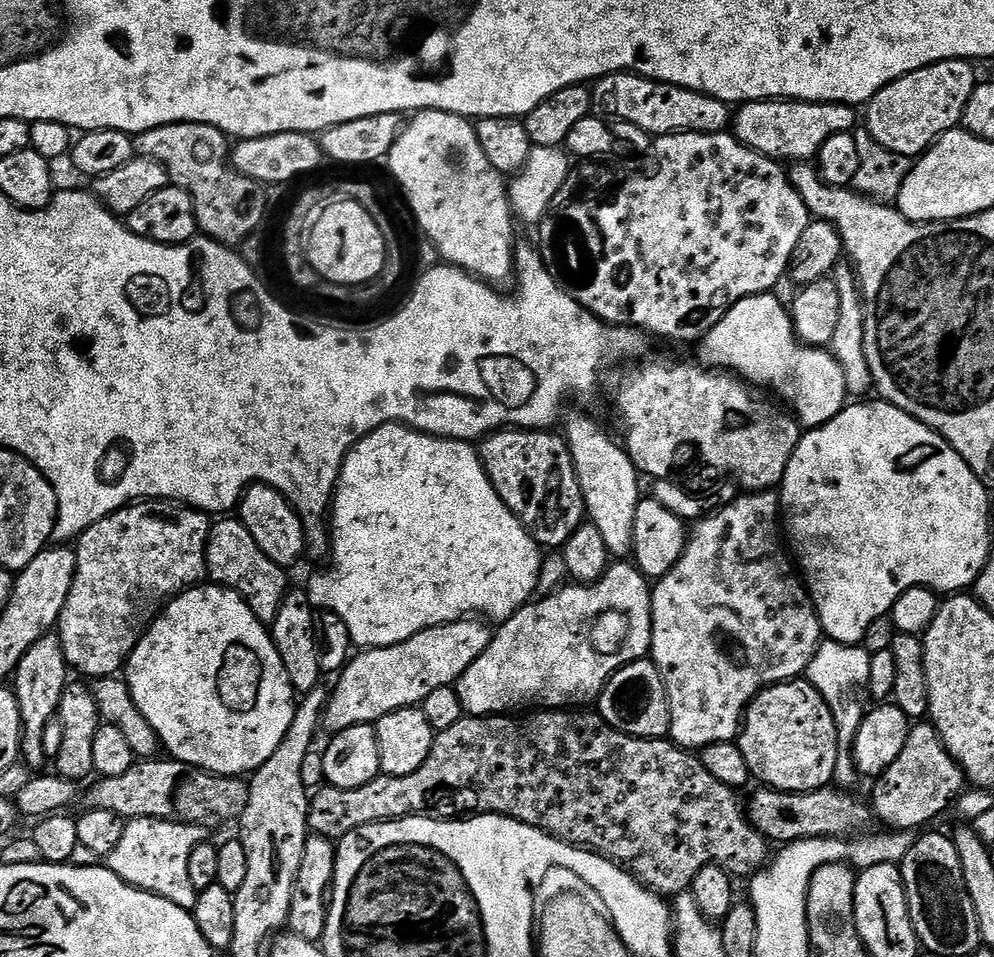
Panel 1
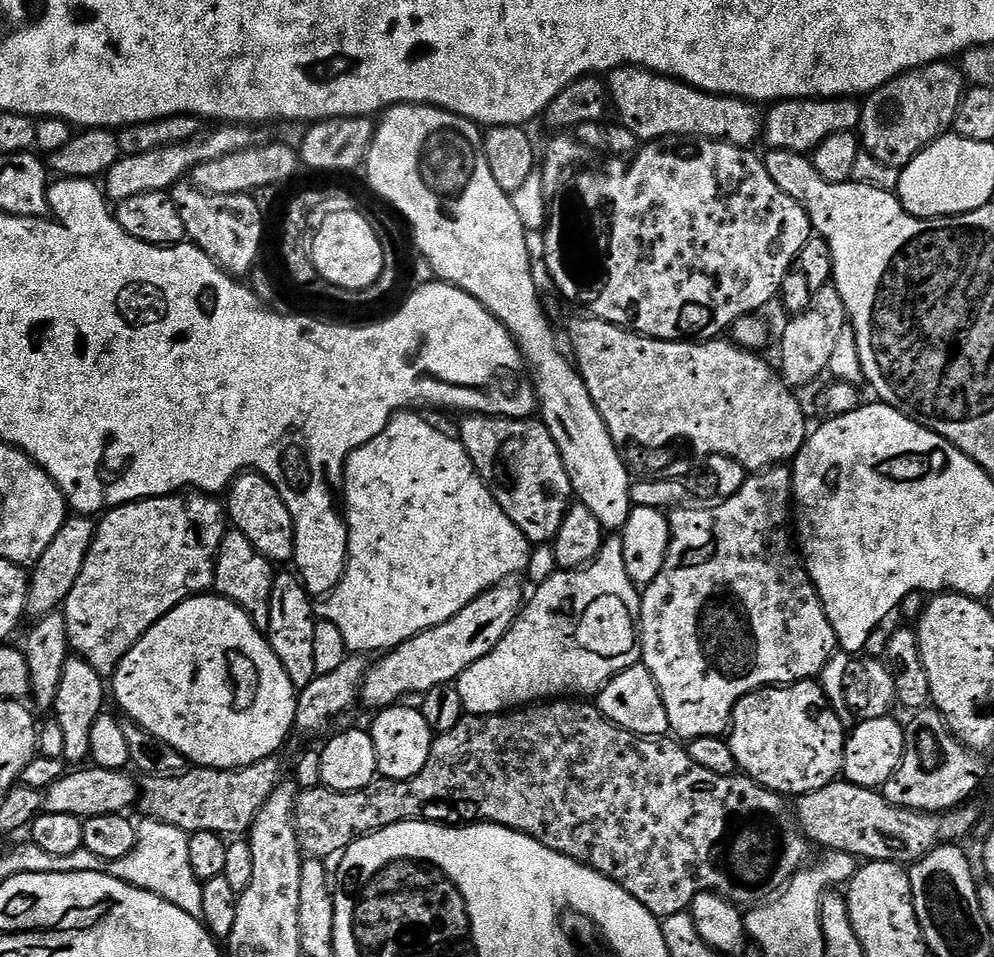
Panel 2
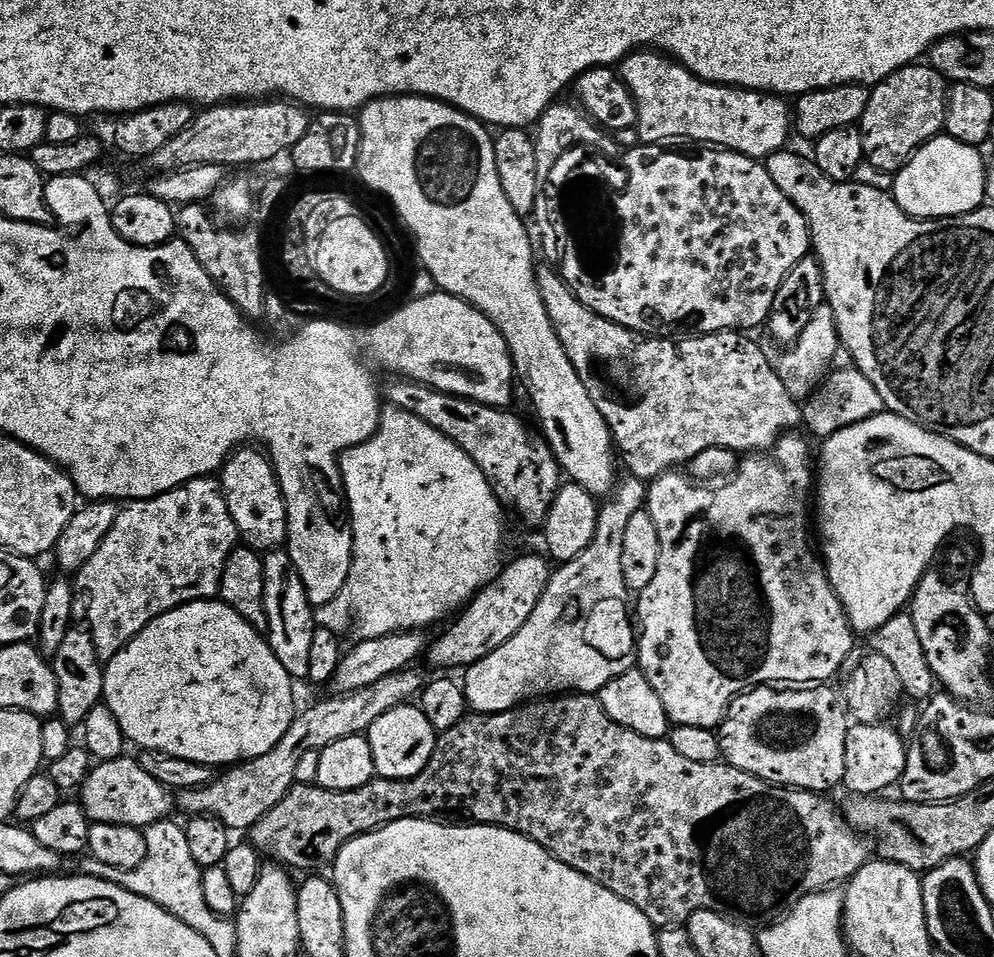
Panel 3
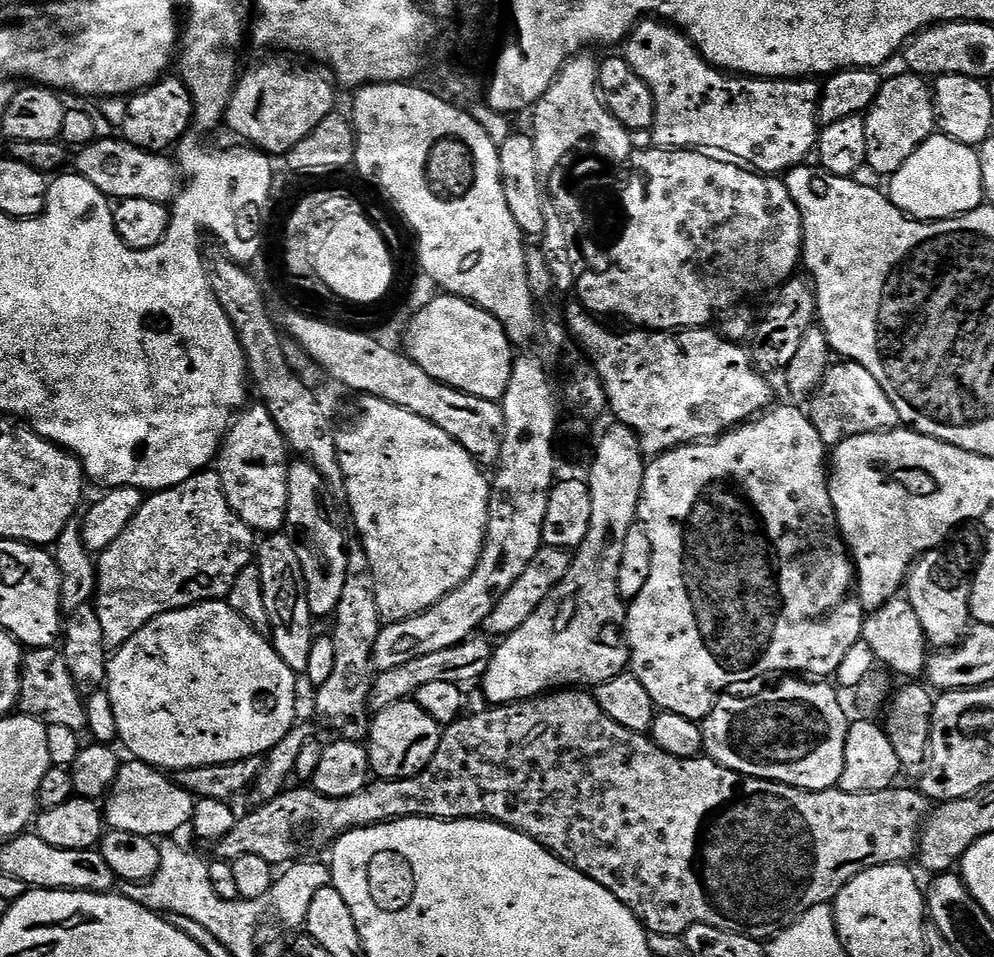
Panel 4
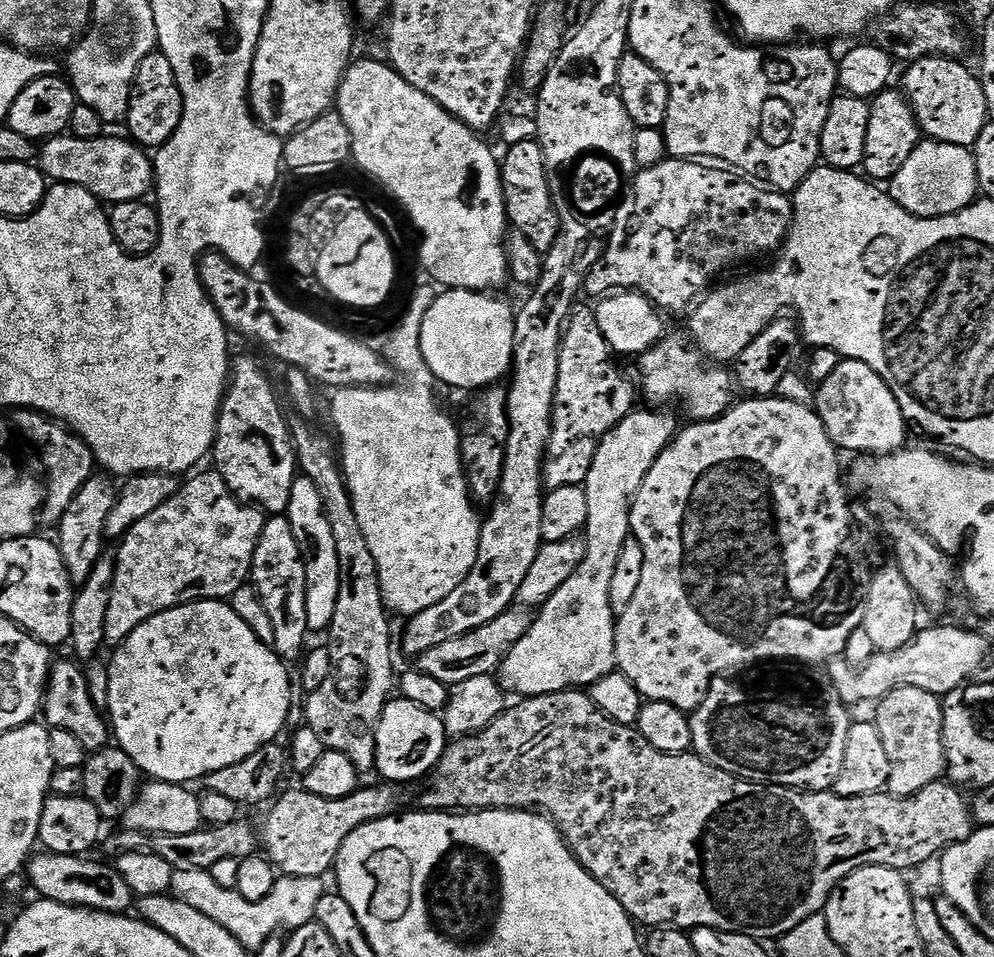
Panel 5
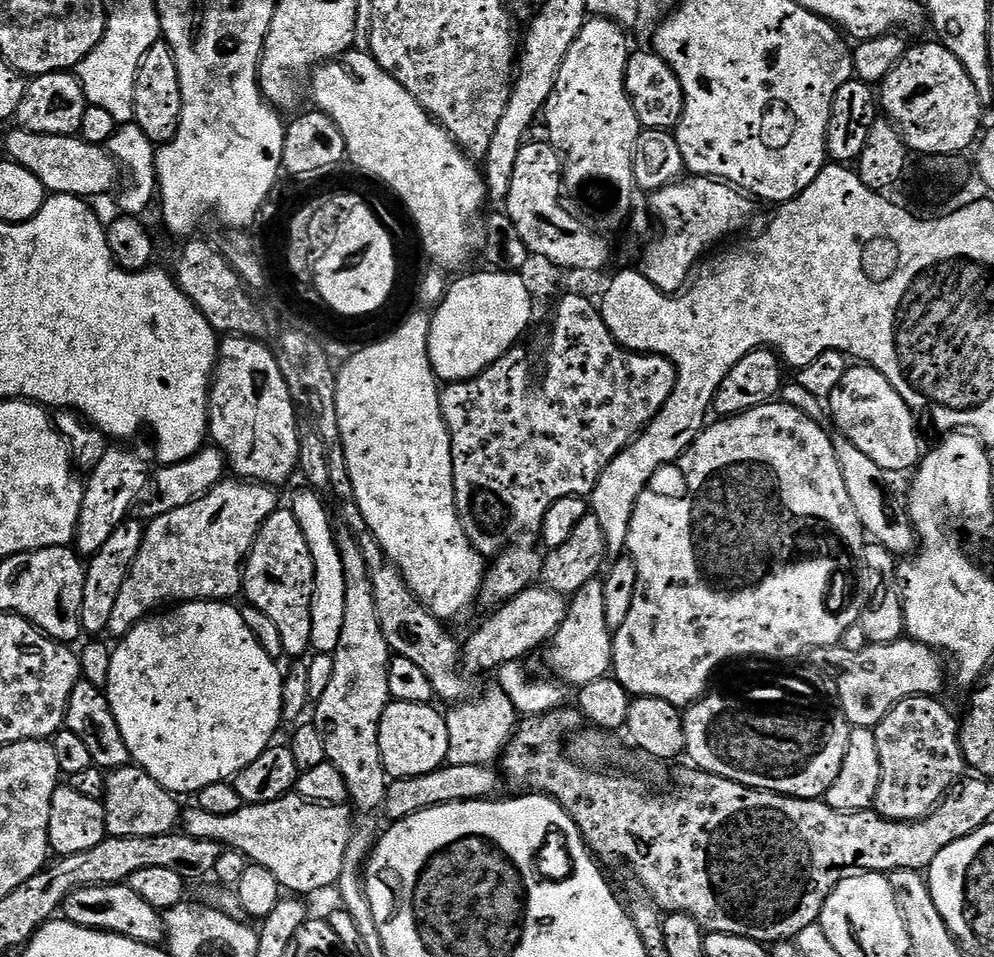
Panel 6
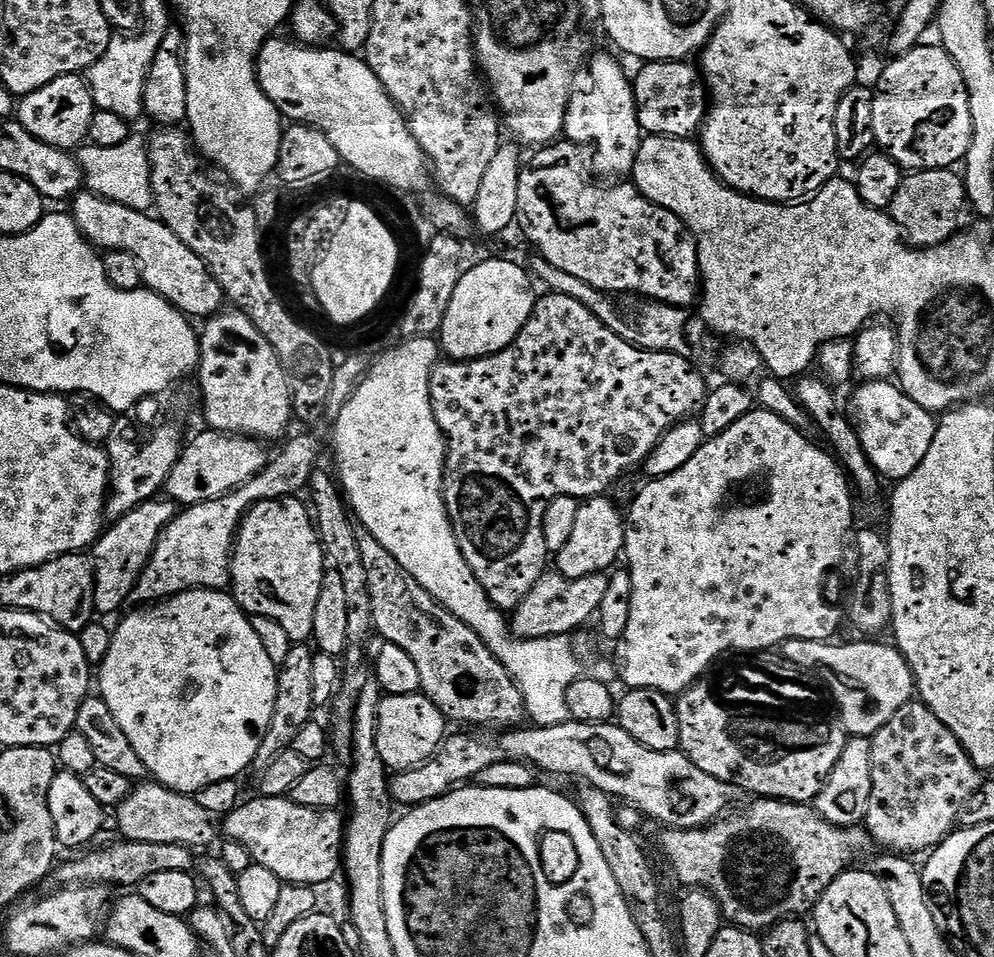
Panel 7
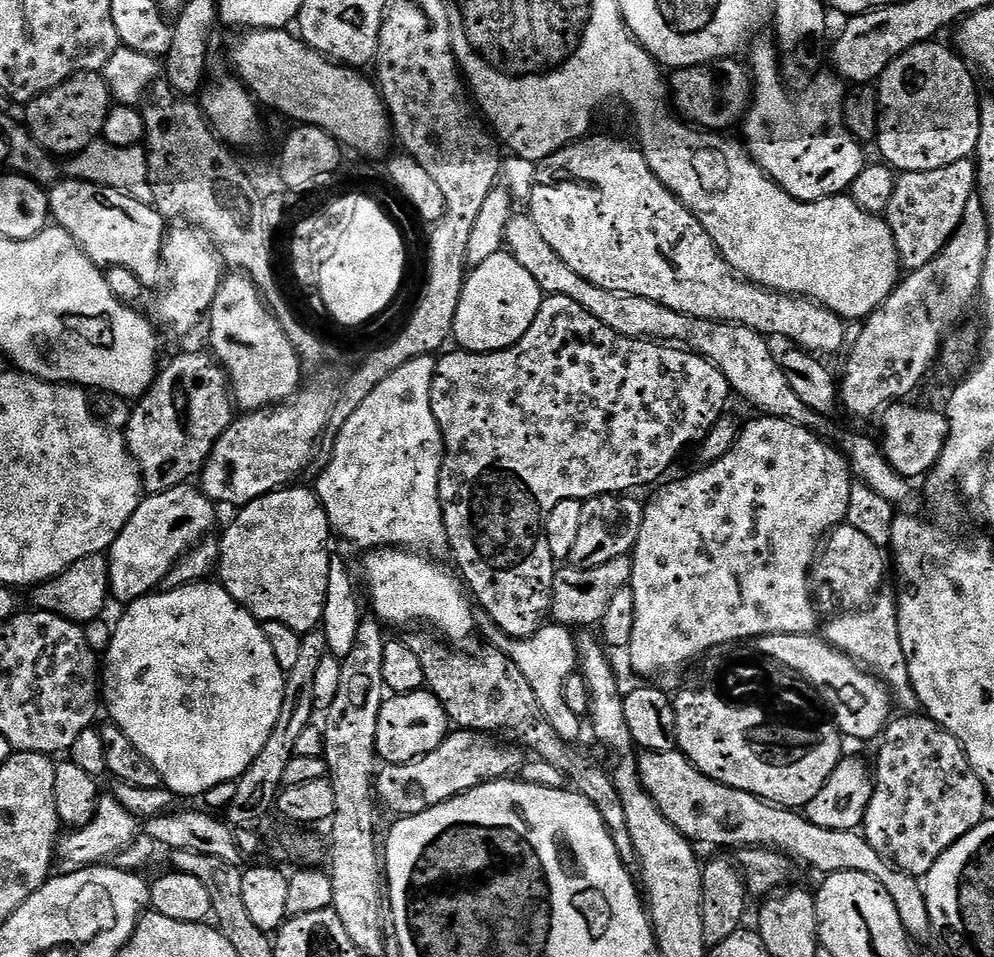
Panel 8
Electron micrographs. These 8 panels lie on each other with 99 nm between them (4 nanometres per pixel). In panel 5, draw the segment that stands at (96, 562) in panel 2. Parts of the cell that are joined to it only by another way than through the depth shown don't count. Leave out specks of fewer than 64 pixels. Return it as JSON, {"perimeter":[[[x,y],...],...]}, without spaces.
{"perimeter":[[[209,470],[201,476],[195,476],[188,478],[193,480],[185,479],[180,491],[162,502],[154,514],[142,518],[142,522],[134,525],[119,541],[120,554],[114,558],[116,573],[110,593],[110,606],[106,610],[105,645],[123,644],[126,637],[142,626],[142,622],[179,604],[192,604],[195,600],[227,601],[249,579],[254,550],[262,538],[265,513],[237,500],[219,472]]]}

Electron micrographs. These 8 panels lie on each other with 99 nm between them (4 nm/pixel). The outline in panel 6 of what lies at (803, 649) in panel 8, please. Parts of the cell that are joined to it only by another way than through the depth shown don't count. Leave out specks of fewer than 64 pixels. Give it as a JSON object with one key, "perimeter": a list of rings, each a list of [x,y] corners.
{"perimeter":[[[911,638],[889,644],[868,644],[858,653],[850,653],[841,646],[816,648],[810,660],[834,685],[840,709],[852,728],[875,729],[898,702],[911,696],[936,696],[944,688],[945,661],[933,649]]]}

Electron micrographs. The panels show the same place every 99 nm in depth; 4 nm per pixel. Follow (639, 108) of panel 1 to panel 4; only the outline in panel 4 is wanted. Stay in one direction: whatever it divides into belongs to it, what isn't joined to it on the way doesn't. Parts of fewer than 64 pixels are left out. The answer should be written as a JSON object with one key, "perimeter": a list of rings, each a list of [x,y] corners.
{"perimeter":[[[659,18],[641,20],[628,33],[623,48],[622,55],[630,62],[630,70],[634,70],[654,94],[654,122],[650,131],[655,147],[711,150],[743,162],[761,174],[787,173],[789,168],[801,167],[807,161],[804,159],[813,155],[818,139],[818,105],[822,91],[815,79],[766,80],[729,74],[707,64],[679,28]]]}

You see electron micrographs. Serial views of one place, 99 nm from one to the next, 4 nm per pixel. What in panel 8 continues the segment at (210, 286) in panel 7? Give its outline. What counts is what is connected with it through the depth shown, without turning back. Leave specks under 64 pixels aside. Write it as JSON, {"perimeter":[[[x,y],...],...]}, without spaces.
{"perimeter":[[[71,178],[51,185],[47,194],[48,211],[55,227],[70,234],[92,264],[97,264],[101,270],[125,268],[146,286],[161,283],[160,251],[166,235],[166,221],[151,204],[143,204],[125,192],[101,184]]]}

